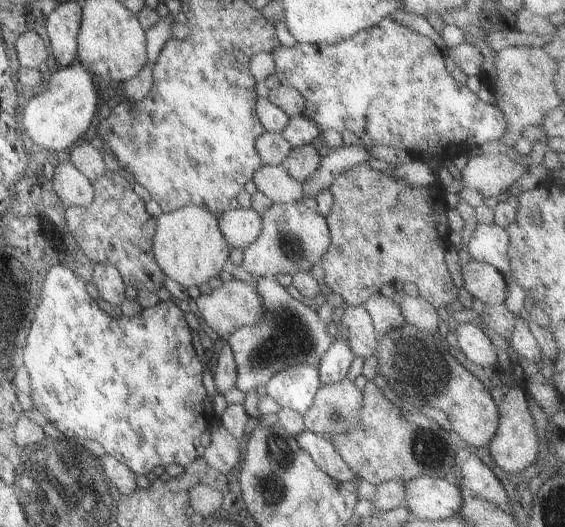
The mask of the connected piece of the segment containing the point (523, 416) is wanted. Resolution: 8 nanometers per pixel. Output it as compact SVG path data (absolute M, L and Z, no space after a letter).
M512 388L501 397L501 403L496 406L498 419L497 430L493 438L487 443L491 459L497 467L506 473L522 473L537 459L540 443L536 437L534 421L527 409L523 389Z

